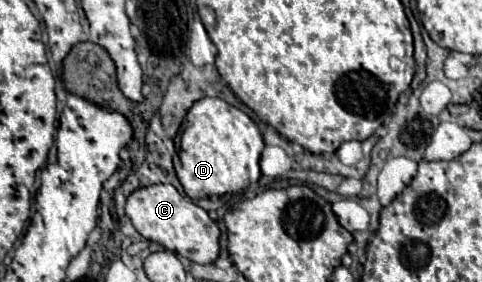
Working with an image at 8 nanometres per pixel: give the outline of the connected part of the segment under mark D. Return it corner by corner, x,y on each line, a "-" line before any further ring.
204,97
192,105
186,115
186,127
180,137
178,159
182,169
178,179
184,193
194,201
210,195
226,195
246,189
250,183
260,179
260,153
264,139
258,125
238,107
224,99

